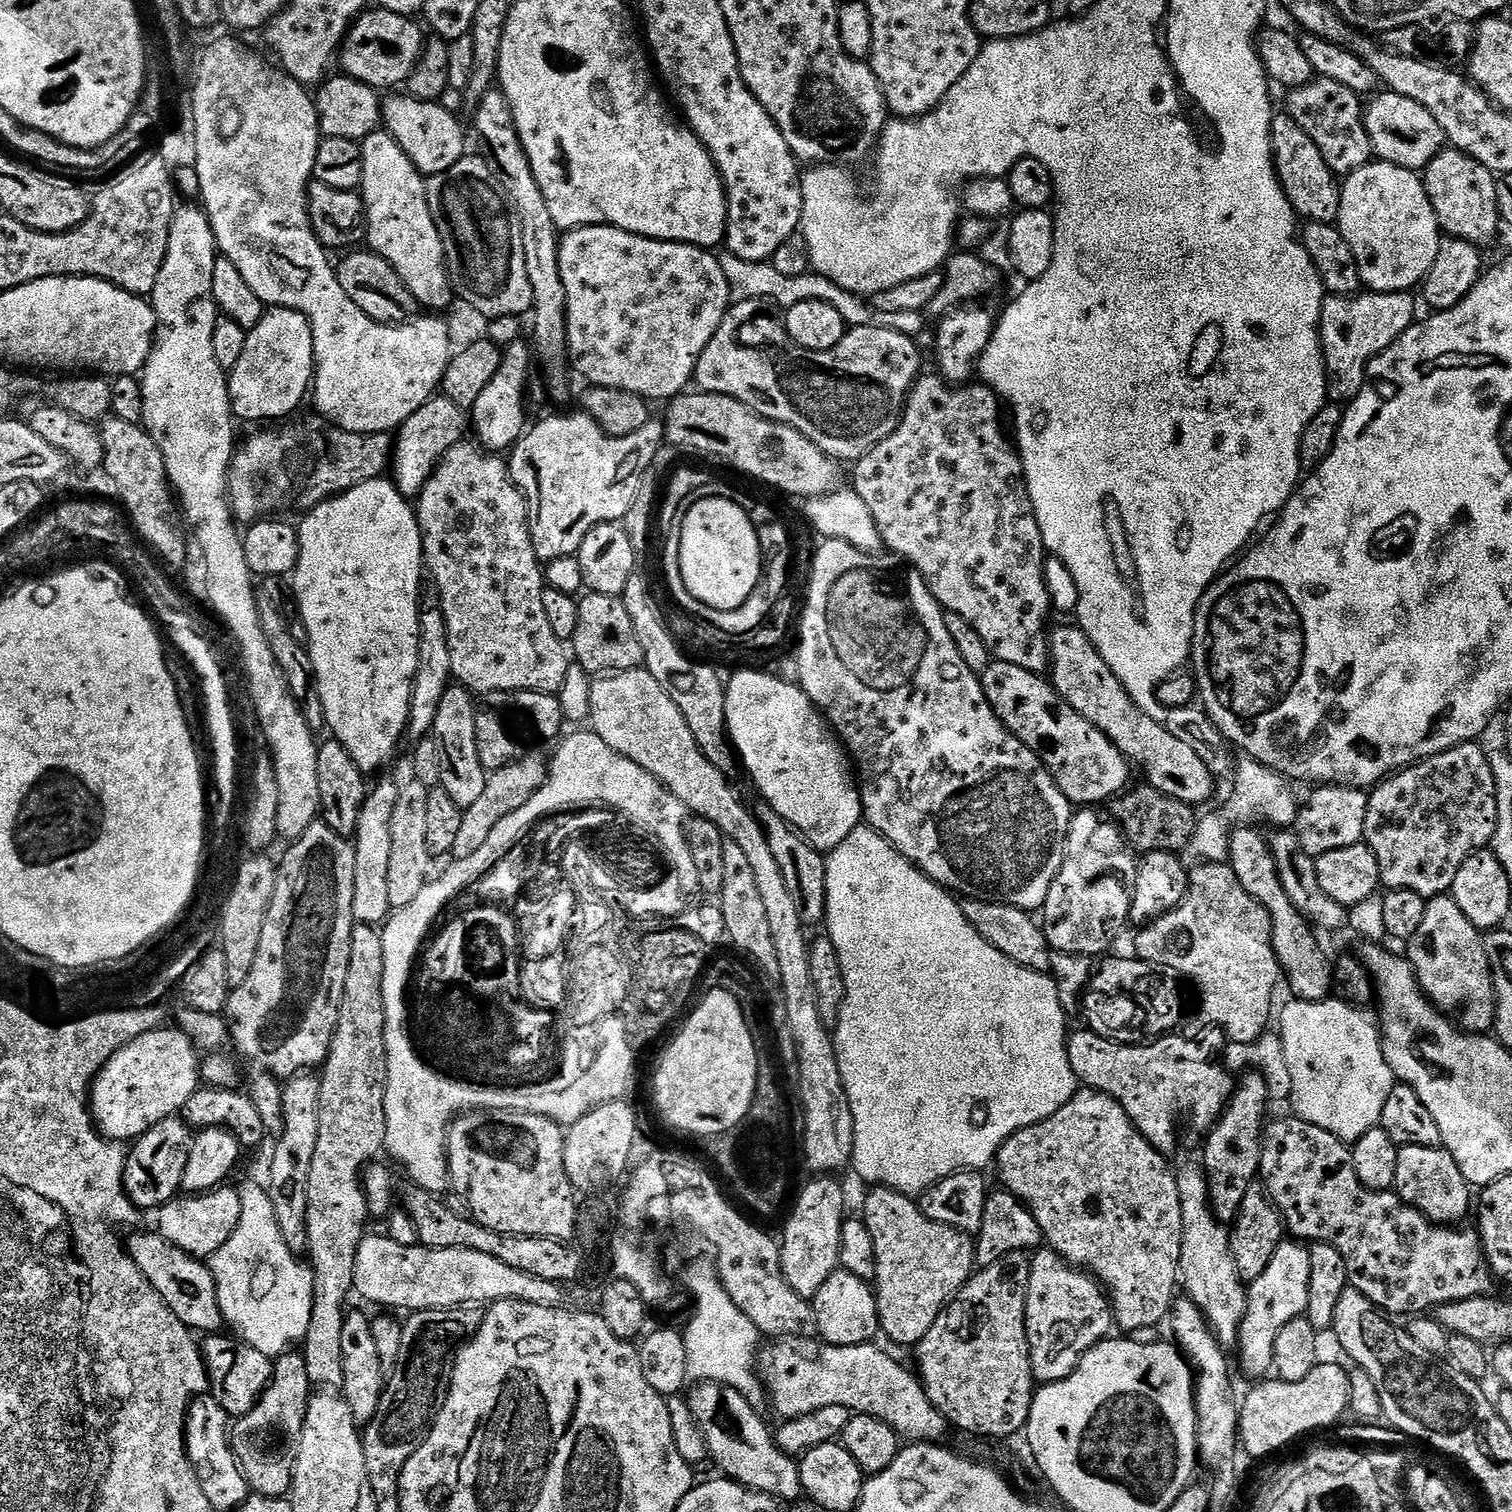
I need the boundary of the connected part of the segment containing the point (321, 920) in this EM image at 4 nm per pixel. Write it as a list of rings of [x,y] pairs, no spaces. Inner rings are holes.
[[[317,822],[309,826],[306,834],[302,834],[291,841],[288,853],[284,861],[279,861],[277,872],[277,888],[272,895],[272,901],[266,914],[266,922],[262,926],[262,942],[258,942],[258,958],[254,958],[254,966],[242,982],[242,986],[232,988],[228,997],[226,1019],[230,1025],[230,1040],[236,1048],[248,1060],[260,1060],[259,1067],[272,1073],[277,1078],[287,1078],[296,1072],[316,1070],[323,1065],[328,1057],[328,1051],[334,1038],[334,1030],[338,1026],[338,1014],[342,1006],[342,994],[346,990],[346,970],[350,970],[350,934],[354,917],[354,858],[356,857],[356,845],[347,836],[340,836],[328,824]]]

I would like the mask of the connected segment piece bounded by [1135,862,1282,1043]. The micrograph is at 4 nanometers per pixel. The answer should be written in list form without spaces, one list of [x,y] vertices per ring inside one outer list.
[[[1205,862],[1193,867],[1188,873],[1188,892],[1184,901],[1137,932],[1140,933],[1136,936],[1135,955],[1157,969],[1181,972],[1186,979],[1193,980],[1204,999],[1200,1004],[1201,1018],[1221,1028],[1229,1041],[1254,1043],[1269,1031],[1268,1023],[1274,1020],[1272,999],[1276,996],[1276,987],[1282,984],[1280,963],[1272,945],[1272,923],[1264,905],[1242,890],[1242,882],[1238,882],[1231,866]]]

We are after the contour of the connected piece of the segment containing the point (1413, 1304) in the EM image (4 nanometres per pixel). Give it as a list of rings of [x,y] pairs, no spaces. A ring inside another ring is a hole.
[[[1291,1119],[1276,1120],[1273,1124],[1271,1121],[1265,1127],[1259,1174],[1264,1191],[1280,1211],[1289,1237],[1334,1246],[1346,1262],[1349,1285],[1357,1288],[1381,1312],[1393,1317],[1424,1314],[1427,1308],[1432,1310],[1441,1304],[1486,1296],[1493,1291],[1494,1277],[1475,1227],[1431,1223],[1395,1191],[1375,1192],[1362,1186],[1358,1174],[1354,1174],[1349,1145],[1330,1134],[1330,1130],[1322,1130],[1322,1126]]]

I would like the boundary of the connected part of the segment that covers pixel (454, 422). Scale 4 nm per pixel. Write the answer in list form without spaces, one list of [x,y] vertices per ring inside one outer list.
[[[437,394],[425,402],[421,408],[414,410],[410,418],[400,425],[392,445],[392,462],[390,479],[403,496],[415,498],[426,486],[426,482],[440,465],[440,459],[452,447],[465,439],[470,432],[470,416],[458,402],[443,394]]]

